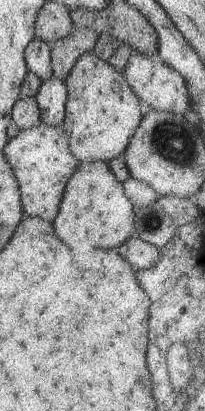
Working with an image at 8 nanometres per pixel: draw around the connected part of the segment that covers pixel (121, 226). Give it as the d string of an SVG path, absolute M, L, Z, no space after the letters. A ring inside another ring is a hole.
M107 162L80 163L66 184L59 211L52 223L54 231L68 247L72 247L76 257L86 257L86 253L90 253L88 247L116 249L128 238L136 237L136 209L124 193L123 182L116 179Z

